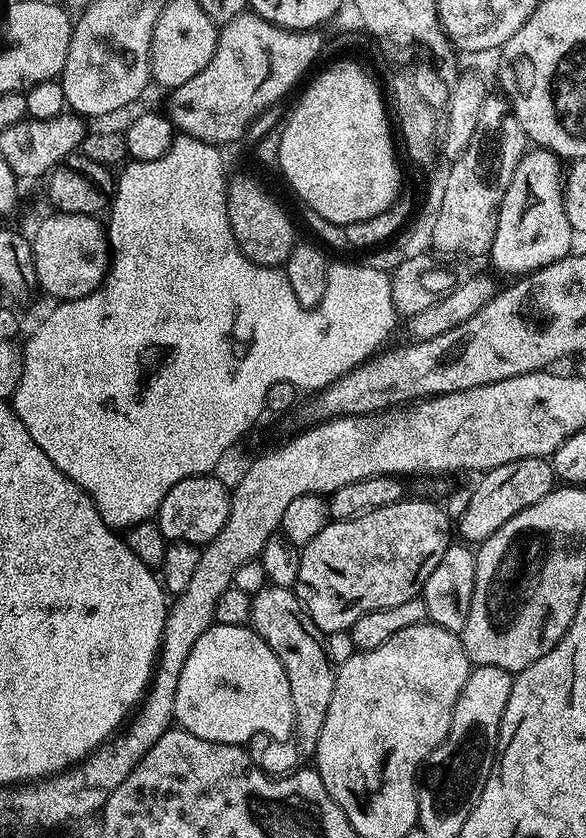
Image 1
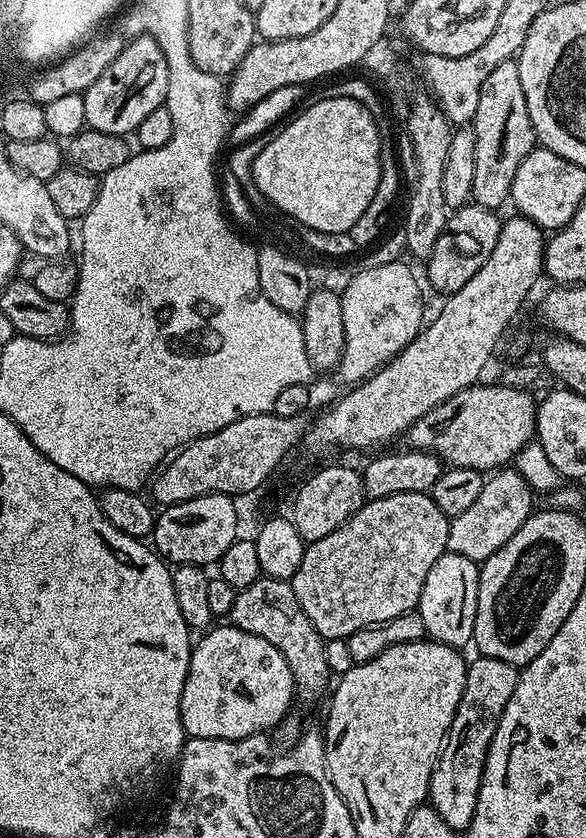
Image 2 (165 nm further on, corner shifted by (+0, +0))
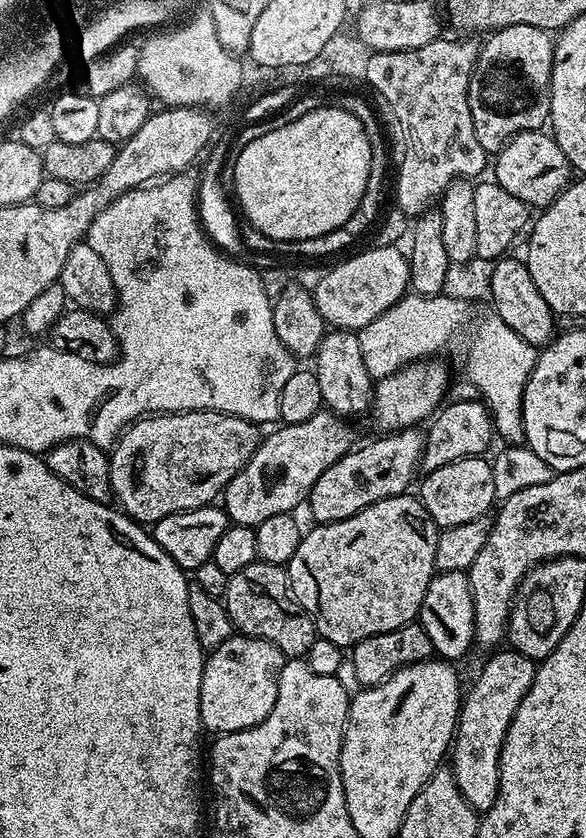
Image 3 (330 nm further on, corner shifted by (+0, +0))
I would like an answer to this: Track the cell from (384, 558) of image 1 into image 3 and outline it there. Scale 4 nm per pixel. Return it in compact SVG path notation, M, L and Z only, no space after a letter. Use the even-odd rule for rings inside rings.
M405 494L394 498L382 498L382 502L374 502L358 514L350 518L342 518L338 522L329 524L316 524L312 529L305 531L298 542L298 550L294 550L294 558L286 565L288 574L288 585L292 587L292 595L300 604L301 609L309 616L315 618L316 631L319 639L329 640L338 645L342 650L351 649L352 645L357 644L362 638L370 638L370 634L382 634L386 630L398 630L398 626L406 626L413 623L419 617L422 598L426 598L426 586L430 586L432 577L436 575L436 551L438 550L438 538L440 532L436 524L430 518L426 506L415 495Z

